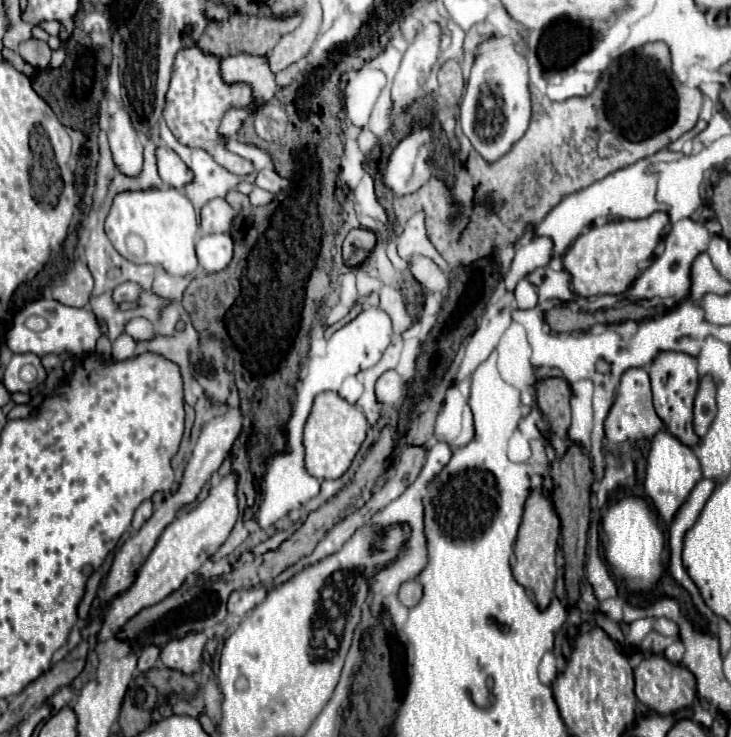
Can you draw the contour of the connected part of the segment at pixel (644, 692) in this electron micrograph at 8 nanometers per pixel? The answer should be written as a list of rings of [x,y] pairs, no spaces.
[[[654,653],[650,659],[642,659],[640,665],[634,669],[634,681],[636,681],[638,701],[660,715],[668,715],[682,707],[688,707],[696,697],[694,675],[684,665],[670,663],[662,653]]]

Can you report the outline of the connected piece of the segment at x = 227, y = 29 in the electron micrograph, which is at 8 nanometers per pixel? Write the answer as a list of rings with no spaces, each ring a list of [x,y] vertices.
[[[240,15],[242,19],[230,19],[224,23],[210,23],[204,31],[204,35],[200,37],[198,45],[202,51],[206,53],[214,53],[214,55],[236,55],[236,53],[250,53],[250,55],[266,55],[276,43],[278,39],[292,31],[294,23],[292,19],[274,19],[274,17],[256,17],[256,15]]]

